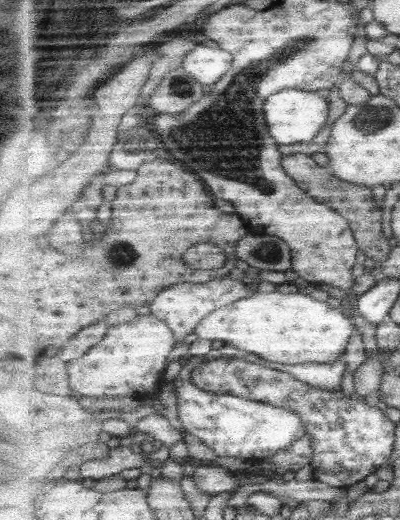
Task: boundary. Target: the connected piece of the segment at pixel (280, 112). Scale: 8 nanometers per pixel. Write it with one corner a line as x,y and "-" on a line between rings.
285,90
275,94
265,104
265,114
269,116
269,130
281,144
311,142
329,122
331,104
319,92
309,90

